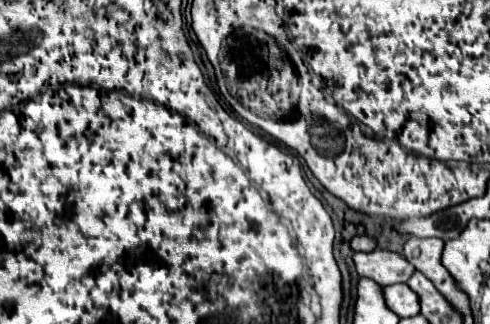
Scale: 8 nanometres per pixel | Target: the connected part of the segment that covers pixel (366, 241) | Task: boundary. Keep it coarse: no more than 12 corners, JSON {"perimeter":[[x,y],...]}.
{"perimeter":[[370,236],[352,238],[352,250],[374,250],[378,244]]}

